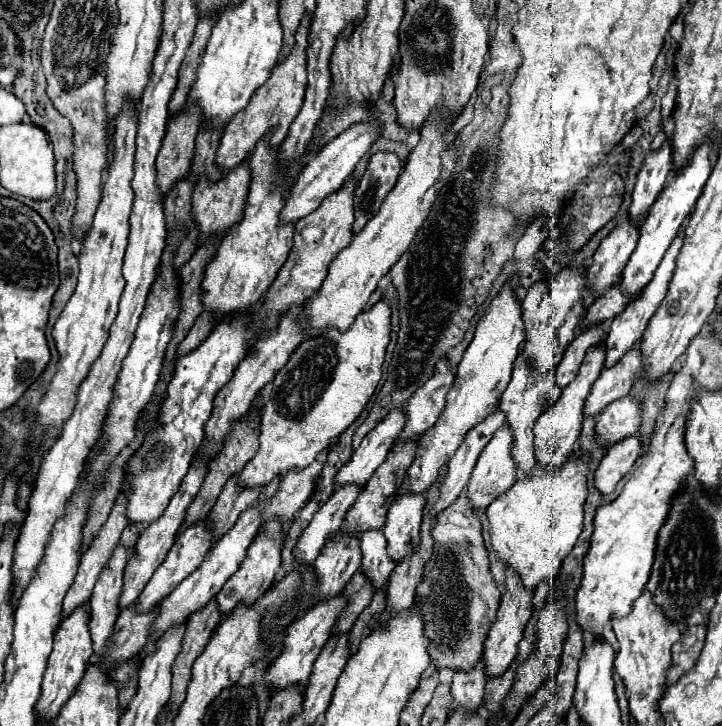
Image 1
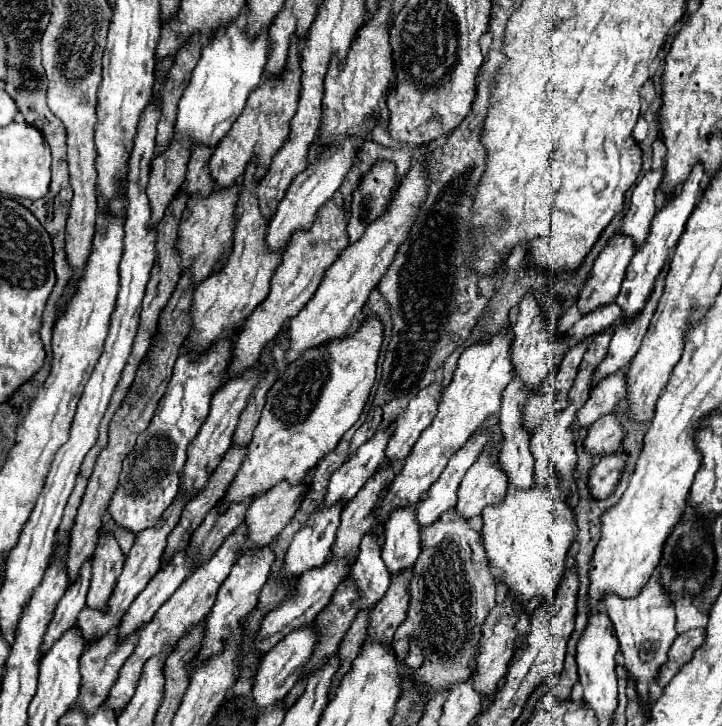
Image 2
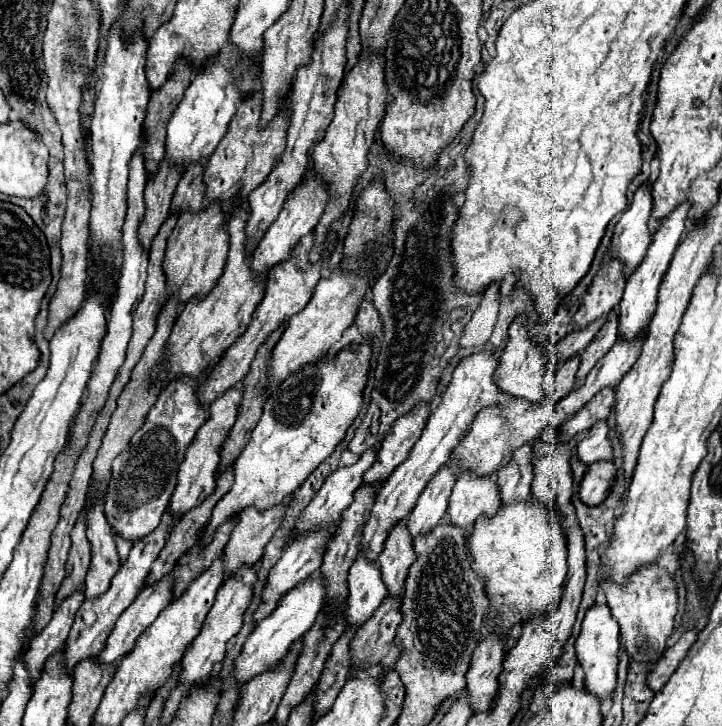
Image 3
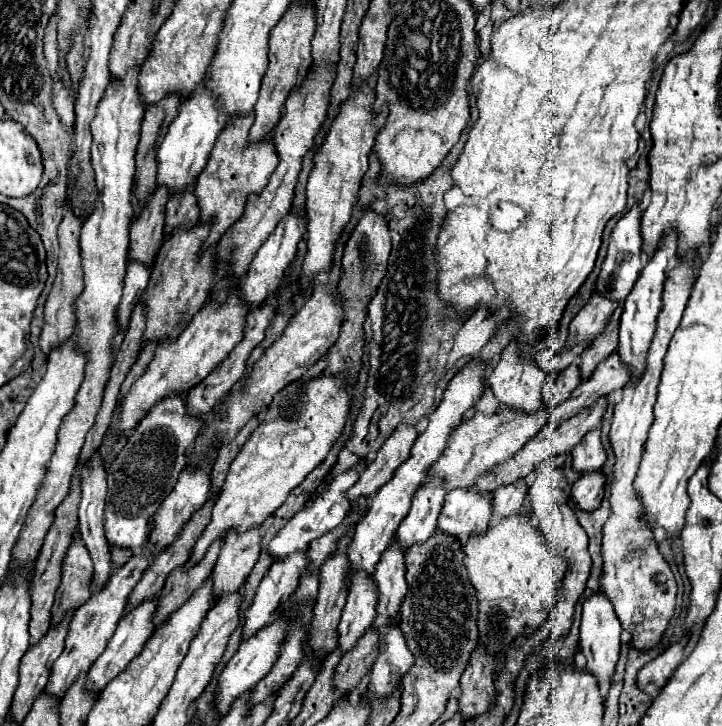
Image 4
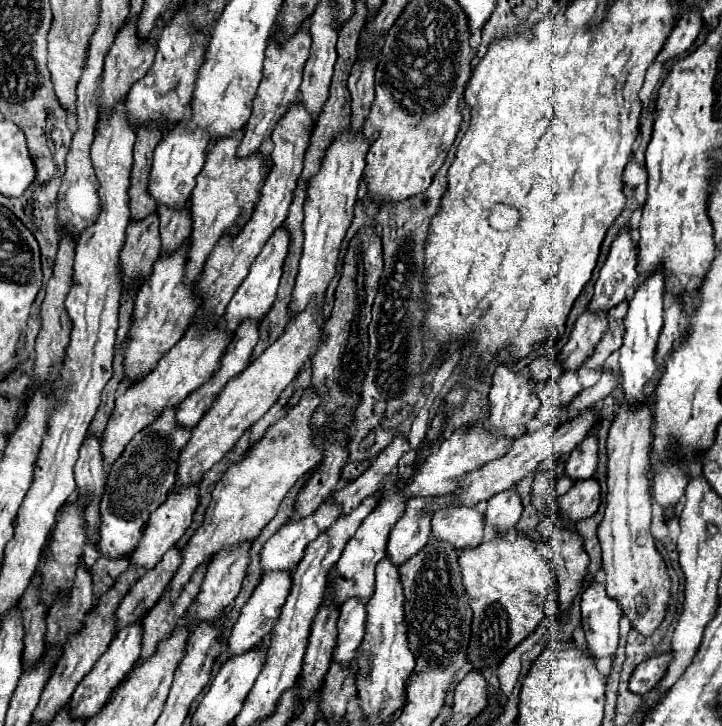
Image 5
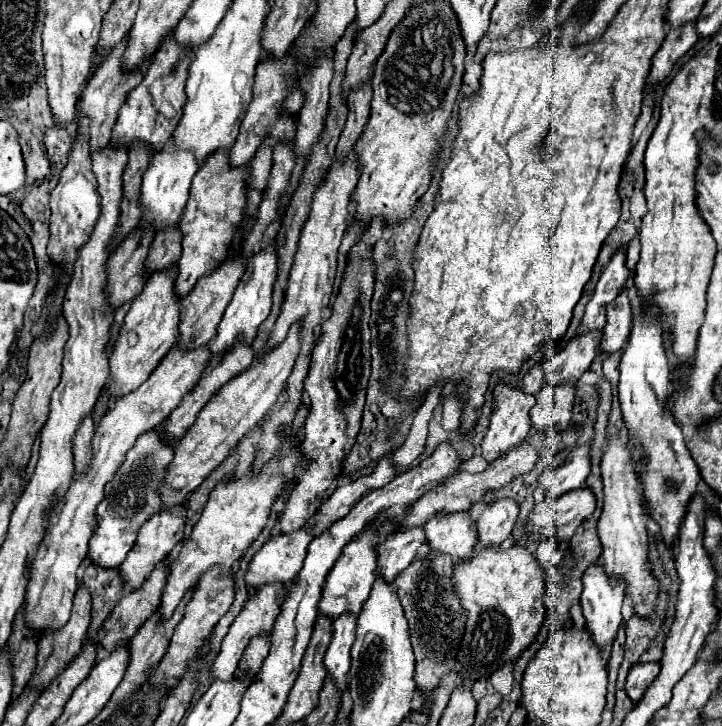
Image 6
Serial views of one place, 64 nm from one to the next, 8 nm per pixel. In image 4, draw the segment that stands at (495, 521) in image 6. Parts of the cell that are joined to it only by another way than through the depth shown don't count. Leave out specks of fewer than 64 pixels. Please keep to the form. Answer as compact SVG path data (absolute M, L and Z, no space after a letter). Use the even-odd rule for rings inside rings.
M518 478L512 484L500 486L494 492L494 500L496 500L496 508L494 508L494 518L504 518L512 512L518 512L524 504L524 498L528 494L528 482L526 478Z

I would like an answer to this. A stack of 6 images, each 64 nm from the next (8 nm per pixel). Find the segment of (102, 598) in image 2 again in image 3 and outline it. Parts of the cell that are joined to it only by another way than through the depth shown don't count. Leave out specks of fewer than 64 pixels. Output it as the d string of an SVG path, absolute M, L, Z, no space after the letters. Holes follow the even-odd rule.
M92 504L92 512L88 512L88 540L92 542L92 562L86 576L88 594L84 592L88 600L102 596L120 570L120 556L116 550L114 532L106 522L102 508L104 504Z

